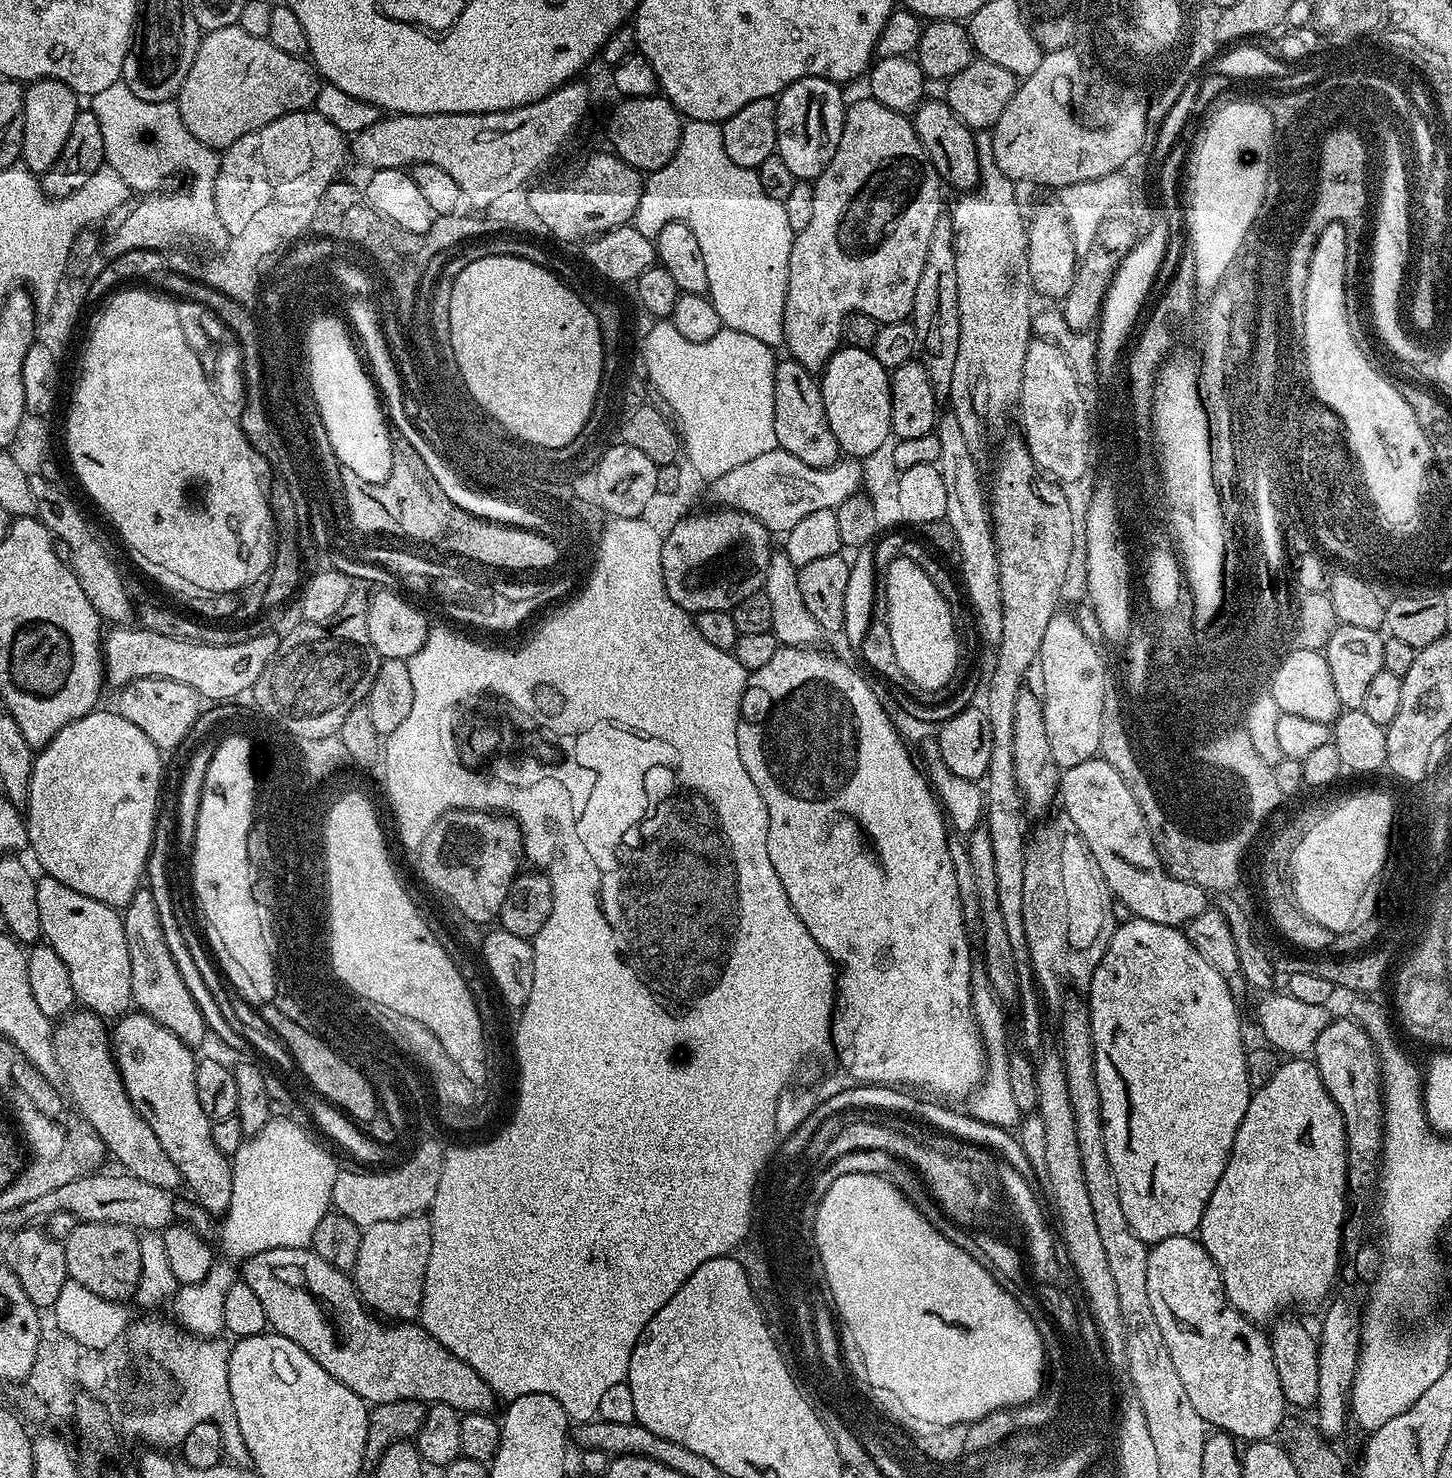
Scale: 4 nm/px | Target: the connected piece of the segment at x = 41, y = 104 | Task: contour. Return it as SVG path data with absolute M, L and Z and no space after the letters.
M34 80L24 90L24 129L22 130L22 150L20 155L24 167L31 172L43 174L56 165L74 118L78 111L78 97L70 86L57 80Z

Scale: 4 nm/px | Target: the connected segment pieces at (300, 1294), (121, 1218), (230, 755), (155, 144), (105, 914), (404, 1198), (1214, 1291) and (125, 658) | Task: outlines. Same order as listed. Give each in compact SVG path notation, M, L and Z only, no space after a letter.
M311 1247L306 1248L271 1248L249 1256L242 1264L243 1283L254 1290L262 1310L266 1310L268 1328L275 1335L290 1338L322 1370L326 1370L342 1386L358 1394L369 1405L375 1406L394 1403L399 1400L416 1400L425 1406L445 1404L457 1412L487 1412L498 1403L498 1397L492 1387L462 1358L454 1358L442 1342L438 1342L425 1328L416 1322L381 1322L360 1299L353 1277L347 1271L335 1268L326 1262Z
M93 1174L74 1182L66 1182L66 1186L61 1186L58 1190L50 1190L42 1198L27 1202L18 1211L9 1211L6 1218L12 1224L32 1226L53 1216L56 1211L68 1211L80 1222L121 1224L137 1230L163 1230L177 1223L176 1200L172 1192L162 1190L162 1186L150 1186L150 1182L142 1182L137 1176L100 1175Z
M232 734L221 739L213 750L208 765L204 768L204 782L198 790L204 793L204 805L194 819L198 822L198 847L196 854L196 889L195 903L199 915L204 916L208 928L212 931L211 947L220 951L219 967L226 977L227 983L244 1000L253 1006L272 1002L275 998L274 982L276 968L268 964L268 948L264 948L264 940L260 940L260 920L256 920L256 904L252 904L252 896L248 896L248 860L244 860L244 838L248 833L248 808L252 804L252 776L248 776L248 749L243 740L235 740Z
M123 82L102 90L97 96L91 97L90 110L98 118L98 126L102 126L102 142L104 143L104 158L111 168L118 170L122 178L126 178L129 189L136 192L152 192L167 176L175 172L189 172L192 175L192 192L176 192L173 196L156 196L145 204L140 204L120 225L116 233L102 244L105 257L121 256L130 250L161 250L171 244L197 244L205 250L220 250L229 242L229 236L222 222L219 221L218 211L215 209L215 178L218 176L221 157L217 149L207 148L186 126L180 117L172 100L162 102L146 102L134 94Z
M41 875L36 882L38 890L38 922L43 939L62 958L66 970L70 970L70 986L74 986L77 1001L87 1011L101 1018L119 1018L133 1007L132 987L130 986L130 950L126 946L126 934L121 913L109 904L98 902L94 898L86 898L86 894L78 894L78 890L70 890L70 886L62 886L62 882Z
M427 1143L414 1162L396 1176L366 1178L366 1175L348 1168L348 1171L339 1173L333 1192L333 1207L361 1228L382 1221L401 1220L403 1217L419 1215L431 1207L437 1194L439 1179L442 1178L443 1165L441 1151Z
M1179 1236L1151 1245L1146 1262L1146 1291L1150 1293L1150 1310L1154 1310L1154 1322L1158 1322L1158 1330L1162 1330L1174 1370L1178 1370L1182 1387L1194 1410L1202 1414L1205 1425L1212 1427L1213 1424L1213 1429L1240 1442L1273 1439L1285 1423L1286 1401L1274 1366L1271 1342L1265 1330L1260 1329L1263 1327L1257 1326L1228 1303L1224 1279L1199 1239Z
M116 626L111 629L113 632L103 637L102 651L104 653L104 674L109 685L113 684L116 690L124 687L125 684L129 684L132 680L137 680L143 676L157 676L158 678L166 678L167 680L173 680L174 682L182 682L186 686L190 686L201 696L205 701L218 702L214 700L232 700L235 696L240 696L247 693L258 682L258 674L262 674L262 670L266 670L266 666L274 658L274 654L278 650L280 645L280 636L275 631L267 632L264 636L258 638L250 638L250 642L238 642L234 646L210 646L209 644L199 644L198 642L178 642L178 638L162 638L162 634L154 634L150 630L141 628L139 626Z

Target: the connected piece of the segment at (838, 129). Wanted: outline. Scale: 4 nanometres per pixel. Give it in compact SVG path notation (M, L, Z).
M811 76L794 82L776 100L776 152L797 181L812 182L830 166L844 129L846 99L841 85Z

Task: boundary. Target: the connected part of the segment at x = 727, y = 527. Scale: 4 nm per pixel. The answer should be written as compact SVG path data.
M716 506L713 509L713 512L693 511L694 518L680 524L664 548L664 573L669 591L675 597L674 602L694 613L706 610L731 612L738 606L738 602L742 602L742 598L750 598L750 594L761 591L774 551L773 537L768 528L758 522L758 518L750 518L750 514L739 512L736 508Z

